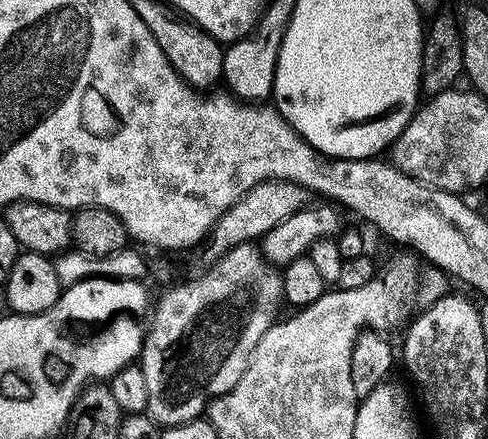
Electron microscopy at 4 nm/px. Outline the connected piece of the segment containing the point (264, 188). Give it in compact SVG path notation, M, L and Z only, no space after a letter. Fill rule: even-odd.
M272 178L255 184L255 188L244 194L213 226L211 237L208 239L209 250L214 254L213 258L217 260L222 258L229 249L244 242L262 239L281 221L305 208L312 207L314 202L313 191L294 182L284 181L282 178Z

